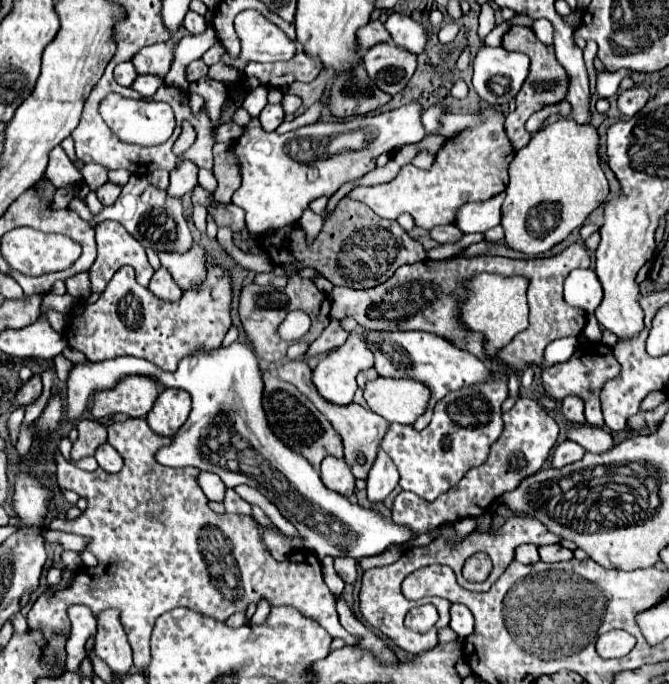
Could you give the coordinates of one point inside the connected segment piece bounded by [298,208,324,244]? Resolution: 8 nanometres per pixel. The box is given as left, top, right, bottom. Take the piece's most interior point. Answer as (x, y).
(311, 223)

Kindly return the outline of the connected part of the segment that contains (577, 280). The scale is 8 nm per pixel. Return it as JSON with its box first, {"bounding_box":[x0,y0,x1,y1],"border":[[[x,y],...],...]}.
{"bounding_box":[564,268,602,314],"border":[[[592,268],[570,272],[564,282],[564,300],[570,306],[588,310],[588,314],[592,314],[602,302],[602,286],[596,272]]]}

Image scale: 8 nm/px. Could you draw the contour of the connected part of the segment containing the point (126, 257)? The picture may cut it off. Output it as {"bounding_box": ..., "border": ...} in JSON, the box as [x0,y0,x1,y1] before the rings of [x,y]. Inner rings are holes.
{"bounding_box":[88,220,154,294],"border":[[[104,220],[102,224],[98,224],[96,226],[96,244],[98,244],[98,256],[96,256],[96,262],[92,264],[92,268],[88,270],[88,276],[90,276],[90,292],[92,294],[100,294],[106,288],[106,282],[110,282],[110,278],[114,276],[114,272],[120,266],[124,266],[124,264],[130,264],[136,270],[136,278],[138,278],[138,284],[140,286],[148,286],[154,270],[148,264],[146,250],[118,222]]]}

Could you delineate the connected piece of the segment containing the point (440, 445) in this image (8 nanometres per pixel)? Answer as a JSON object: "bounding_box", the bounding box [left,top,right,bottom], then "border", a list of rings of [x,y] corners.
{"bounding_box":[382,374,508,500],"border":[[[496,374],[498,380],[494,384],[476,384],[474,388],[462,388],[462,392],[448,394],[446,400],[438,400],[434,406],[432,422],[424,430],[414,430],[408,424],[390,424],[386,436],[382,438],[382,450],[392,458],[400,472],[400,486],[402,490],[410,490],[418,494],[424,500],[436,500],[440,494],[448,492],[454,484],[462,480],[462,476],[474,468],[480,466],[486,460],[486,452],[490,444],[500,436],[502,430],[502,412],[500,406],[508,398],[508,384],[504,374]]]}

